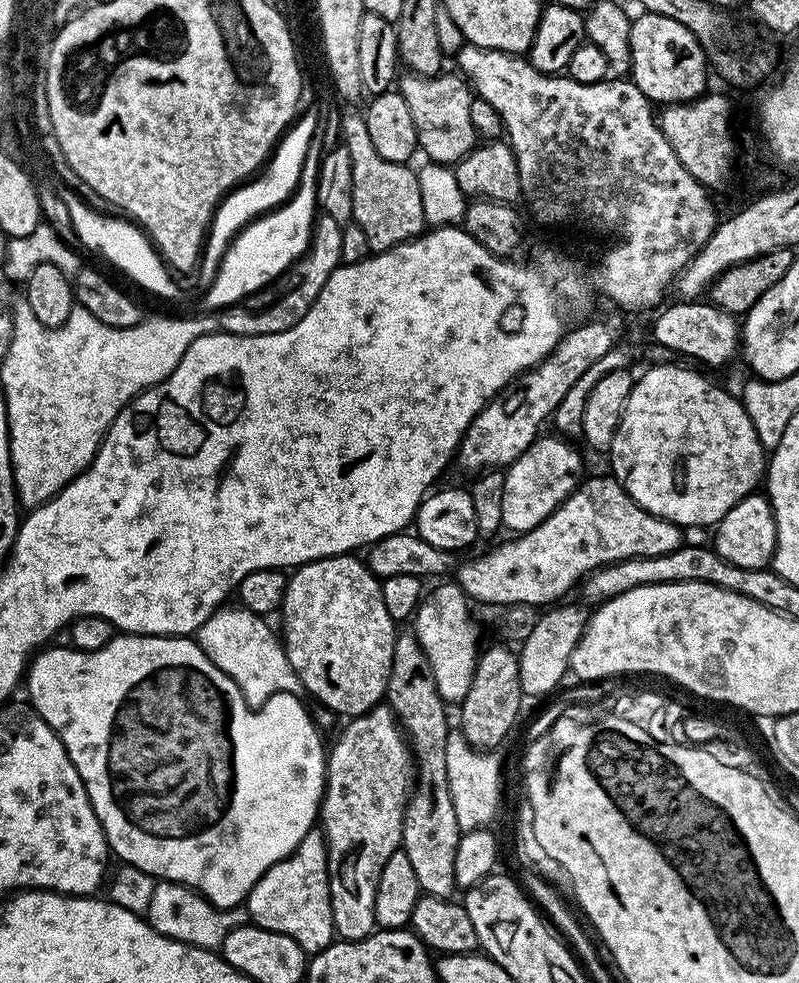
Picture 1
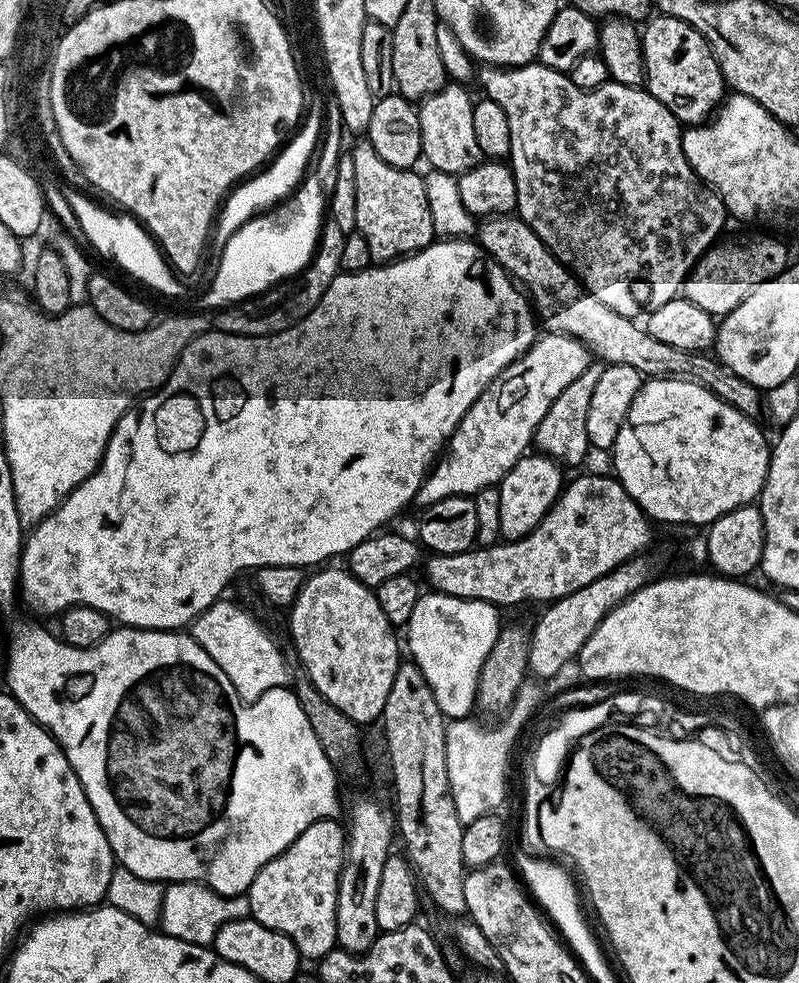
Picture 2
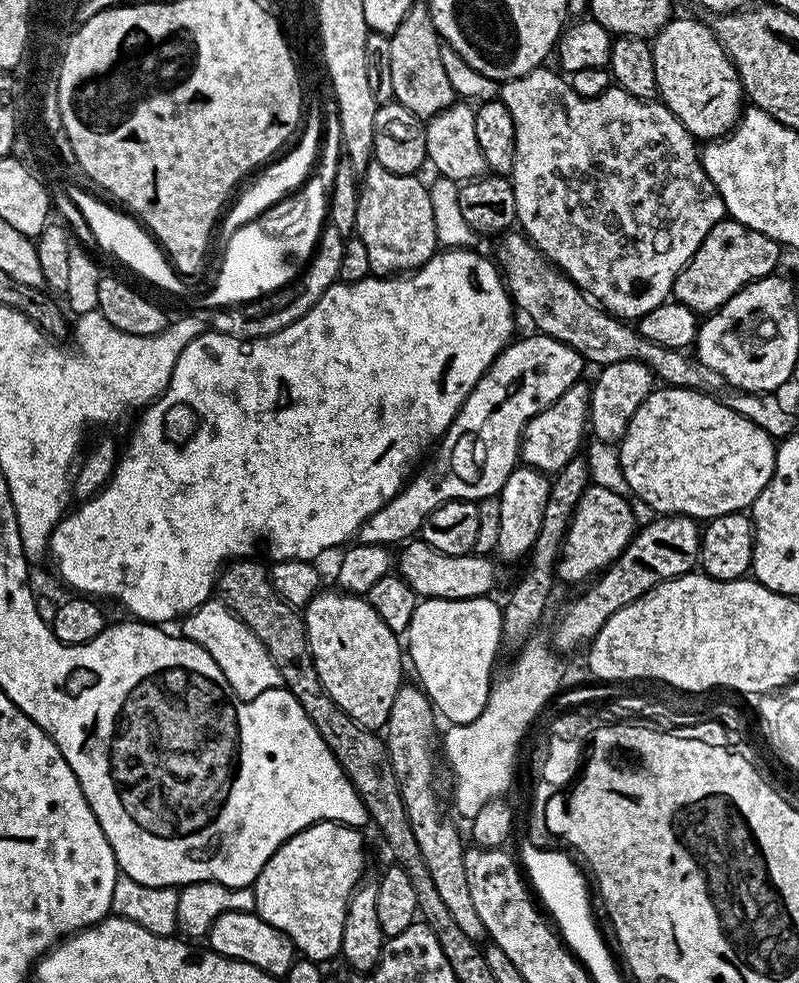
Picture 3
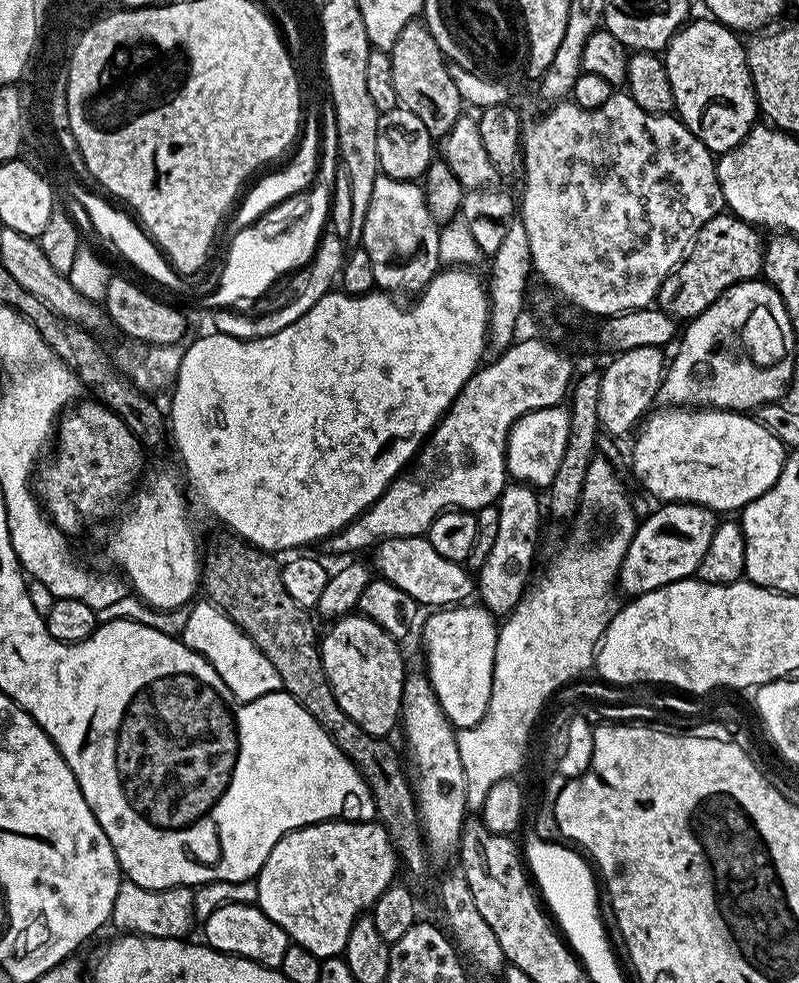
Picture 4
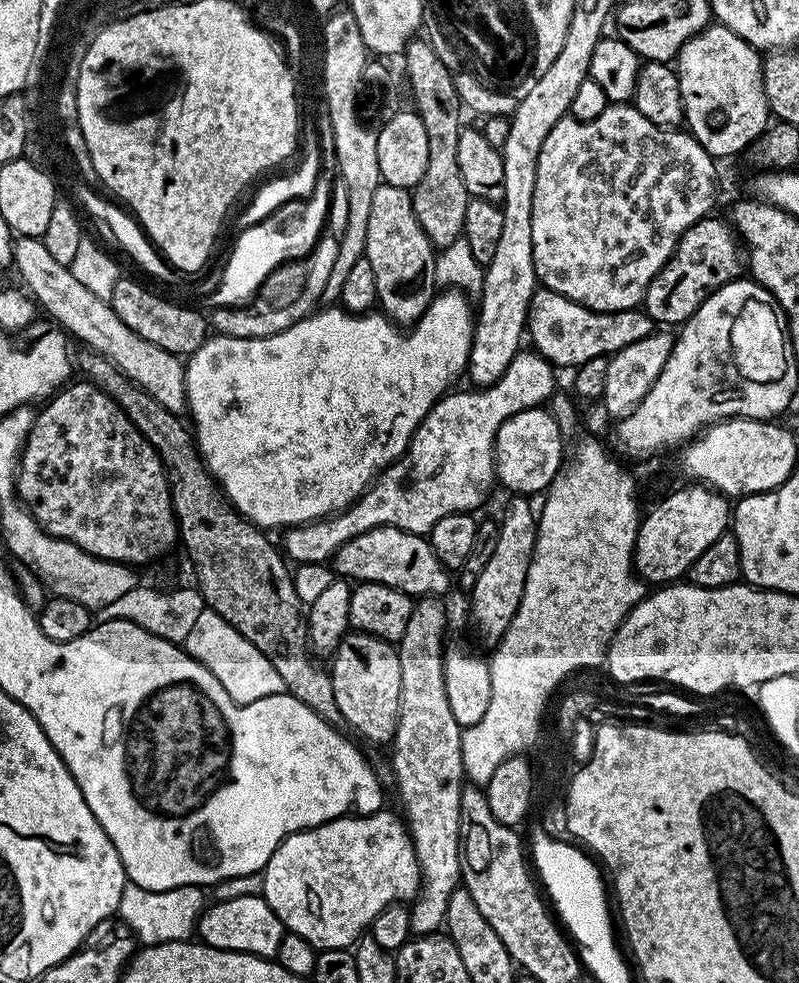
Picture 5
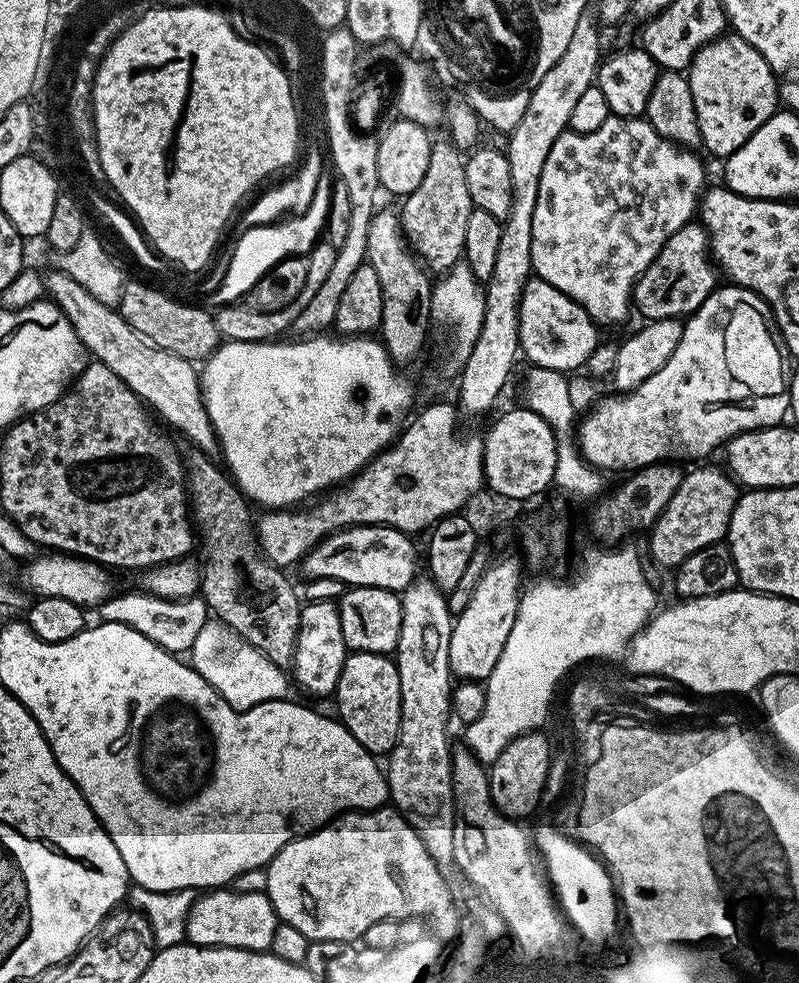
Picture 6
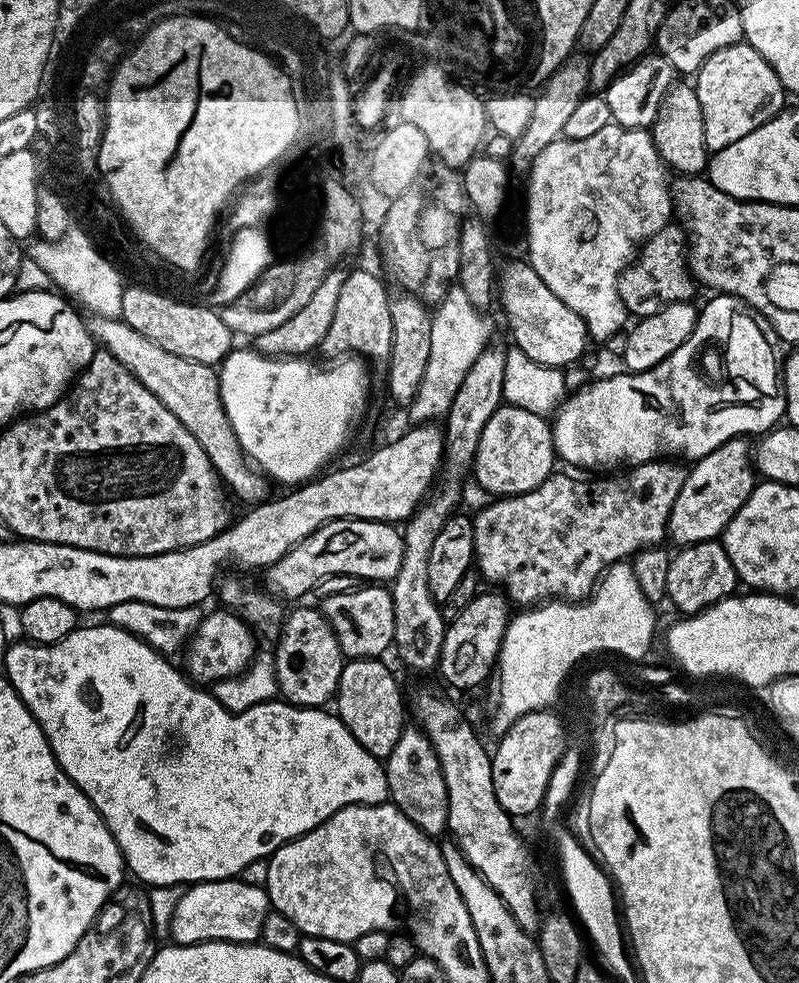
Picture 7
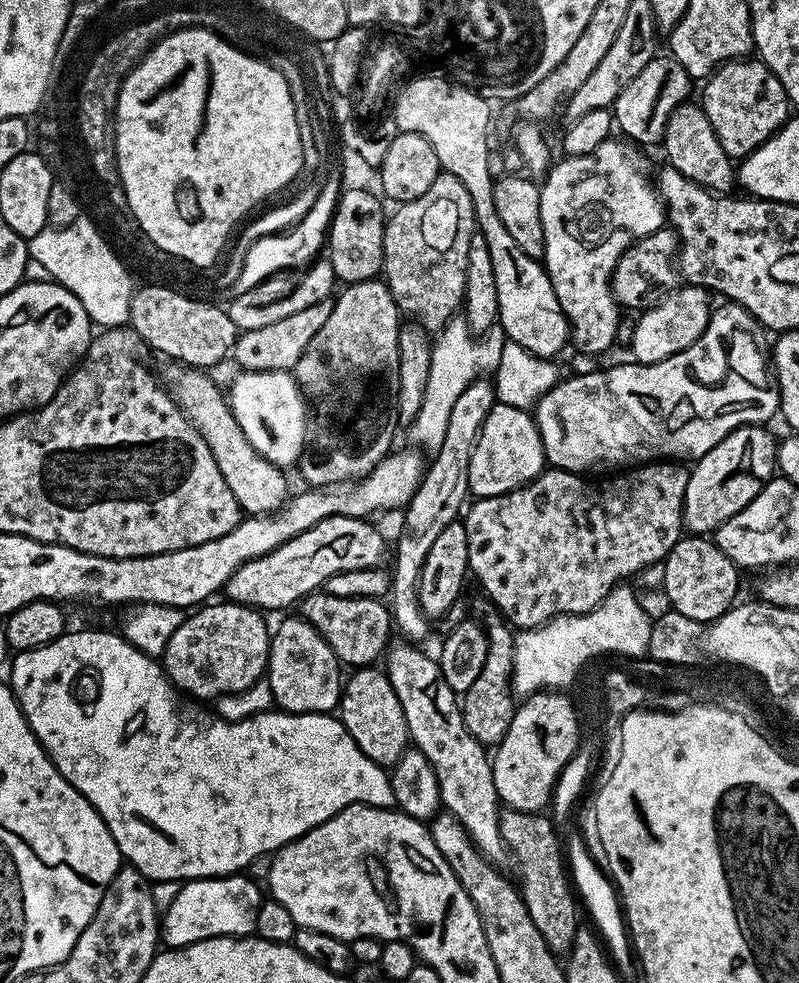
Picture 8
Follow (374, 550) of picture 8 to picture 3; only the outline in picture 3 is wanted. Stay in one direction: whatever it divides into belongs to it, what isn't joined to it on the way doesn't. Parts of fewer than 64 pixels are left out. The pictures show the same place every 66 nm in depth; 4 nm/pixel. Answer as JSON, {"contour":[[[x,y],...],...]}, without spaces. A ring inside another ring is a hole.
{"contour":[[[413,538],[403,545],[404,553],[398,556],[398,572],[405,582],[416,592],[417,597],[433,600],[465,600],[488,596],[496,584],[496,568],[489,557],[469,554],[455,556],[442,554],[442,550],[434,550],[427,542]]]}

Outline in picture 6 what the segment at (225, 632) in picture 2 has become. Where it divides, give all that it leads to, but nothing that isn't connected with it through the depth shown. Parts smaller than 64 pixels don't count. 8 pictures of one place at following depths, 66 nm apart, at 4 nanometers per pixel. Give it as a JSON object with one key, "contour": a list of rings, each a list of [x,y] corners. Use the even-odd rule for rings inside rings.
{"contour":[[[215,618],[207,620],[199,631],[190,651],[190,663],[236,711],[250,709],[264,701],[283,699],[284,689],[290,686],[289,677],[282,668]]]}

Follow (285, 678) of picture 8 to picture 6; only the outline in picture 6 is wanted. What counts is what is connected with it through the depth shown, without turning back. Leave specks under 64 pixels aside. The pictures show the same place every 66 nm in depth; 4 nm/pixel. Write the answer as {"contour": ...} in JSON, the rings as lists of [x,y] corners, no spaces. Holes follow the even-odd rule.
{"contour":[[[335,599],[307,601],[300,610],[298,638],[290,665],[290,676],[295,686],[297,684],[302,691],[312,696],[331,697],[338,686],[338,678],[349,651],[346,638],[342,638],[339,603]]]}

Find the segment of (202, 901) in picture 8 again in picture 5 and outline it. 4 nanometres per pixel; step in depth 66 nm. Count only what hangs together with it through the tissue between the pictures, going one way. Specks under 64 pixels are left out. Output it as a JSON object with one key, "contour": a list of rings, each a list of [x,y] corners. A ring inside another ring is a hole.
{"contour":[[[263,895],[216,900],[203,909],[198,919],[199,939],[209,948],[249,952],[252,956],[265,958],[275,957],[278,942],[282,942],[285,931],[284,923],[278,918],[278,914],[274,914],[274,910],[270,910]]]}

